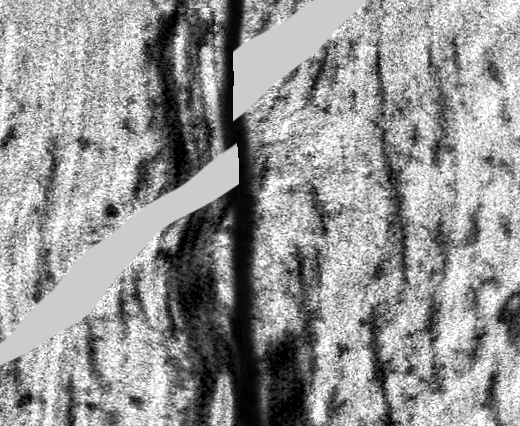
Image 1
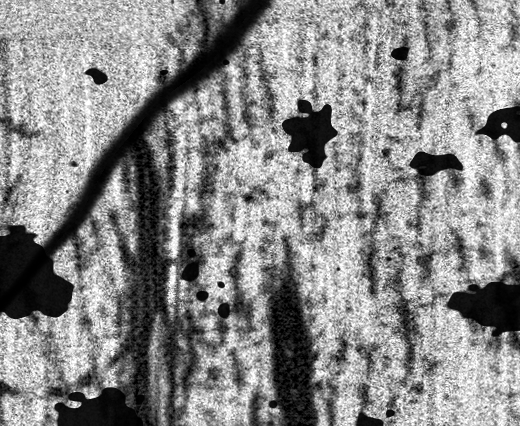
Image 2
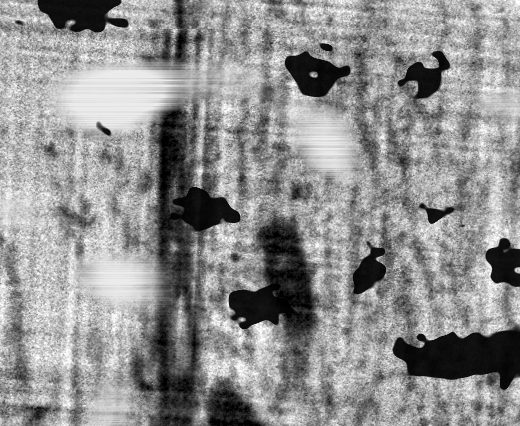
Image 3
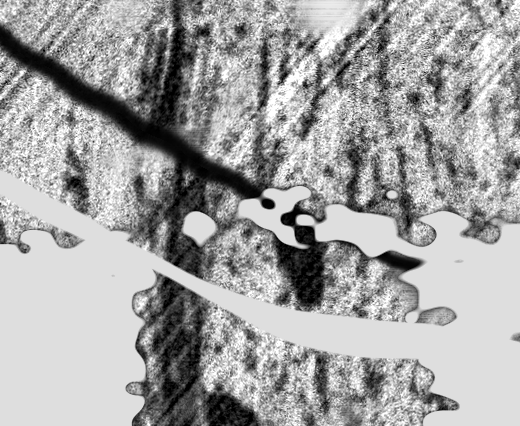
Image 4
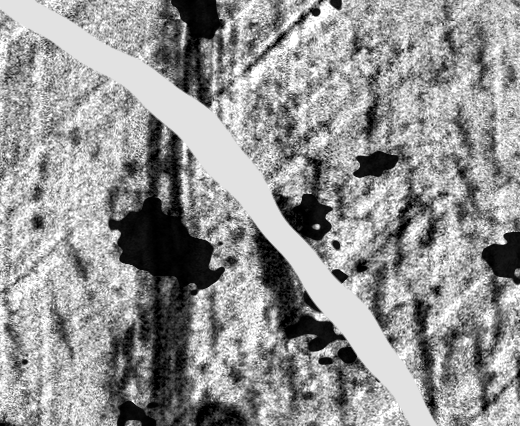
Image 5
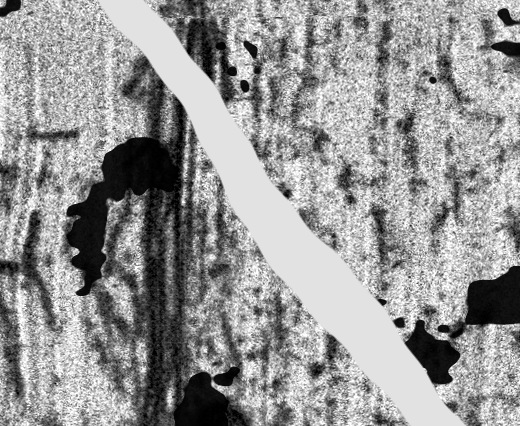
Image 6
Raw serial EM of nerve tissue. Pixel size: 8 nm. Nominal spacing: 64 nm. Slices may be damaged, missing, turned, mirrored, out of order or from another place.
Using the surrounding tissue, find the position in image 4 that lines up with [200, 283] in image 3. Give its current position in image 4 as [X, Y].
[210, 264]

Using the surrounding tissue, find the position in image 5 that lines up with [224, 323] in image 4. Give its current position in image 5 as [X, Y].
[212, 333]

